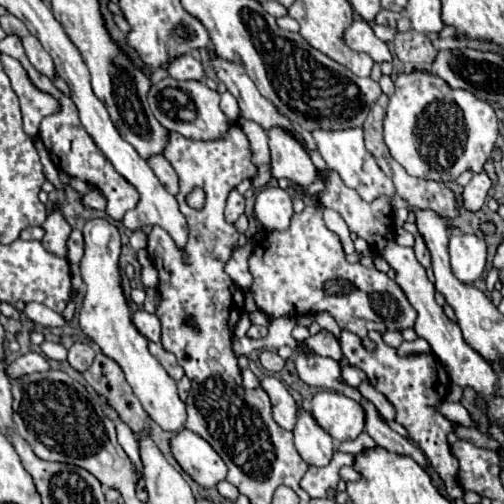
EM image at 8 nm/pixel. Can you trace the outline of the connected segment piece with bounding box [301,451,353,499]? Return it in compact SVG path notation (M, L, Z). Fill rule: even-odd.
M335 451L331 463L327 467L309 467L305 477L301 479L301 487L309 493L309 497L329 497L333 499L339 483L339 469L343 467L347 457L347 465L353 463L353 455Z

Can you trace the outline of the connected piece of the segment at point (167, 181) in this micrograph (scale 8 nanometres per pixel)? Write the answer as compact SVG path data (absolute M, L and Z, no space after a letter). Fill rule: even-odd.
M155 155L149 161L149 167L153 169L153 173L157 175L157 179L161 181L161 185L171 193L177 195L179 193L179 177L175 173L175 169L171 167L171 163L163 157L163 155Z

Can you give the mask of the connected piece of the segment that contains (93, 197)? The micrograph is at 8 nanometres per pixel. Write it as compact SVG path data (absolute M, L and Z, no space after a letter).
M91 189L91 191L85 195L83 203L85 203L87 207L105 207L105 205L107 205L107 199L103 197L103 193L101 193L99 189Z

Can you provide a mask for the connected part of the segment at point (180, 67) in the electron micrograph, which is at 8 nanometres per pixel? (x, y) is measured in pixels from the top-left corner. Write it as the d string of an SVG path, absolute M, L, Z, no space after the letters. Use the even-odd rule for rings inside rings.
M181 55L177 59L171 61L169 65L169 75L173 79L179 79L179 81L203 81L205 79L205 69L201 65L201 61L193 59L191 55Z

